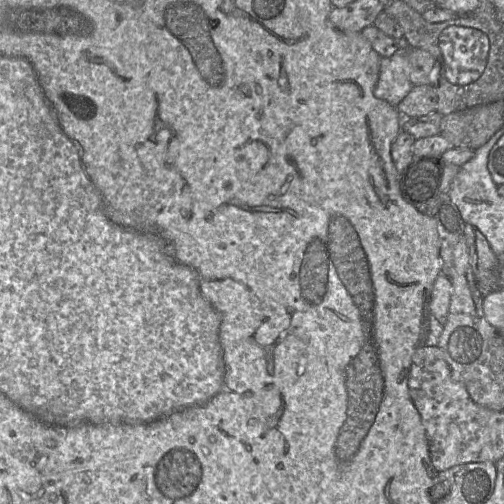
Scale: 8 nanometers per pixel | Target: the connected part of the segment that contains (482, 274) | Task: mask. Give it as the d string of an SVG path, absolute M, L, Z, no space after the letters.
M465 223L464 236L469 248L470 263L477 287L485 296L499 287L500 265L485 236L473 225Z

